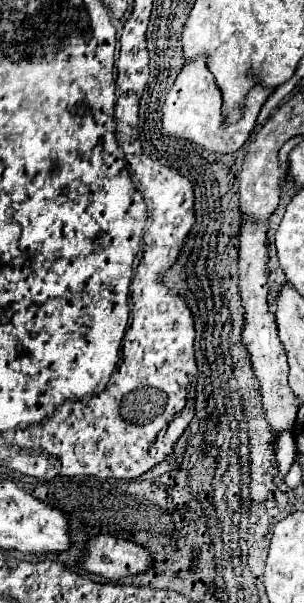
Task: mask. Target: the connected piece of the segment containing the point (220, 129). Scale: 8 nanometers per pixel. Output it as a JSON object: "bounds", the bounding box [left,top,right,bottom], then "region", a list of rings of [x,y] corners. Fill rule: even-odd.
{"bounds":[162,57,274,153],"region":[[[194,57],[190,61],[184,63],[180,75],[176,77],[174,85],[170,87],[168,95],[166,95],[166,103],[162,109],[162,125],[166,129],[166,133],[170,135],[178,135],[182,139],[194,141],[198,145],[202,145],[204,149],[210,149],[214,153],[234,153],[238,151],[250,137],[258,113],[262,109],[262,105],[266,103],[266,99],[274,93],[274,89],[264,87],[264,85],[254,85],[244,101],[242,101],[242,117],[236,123],[226,123],[224,121],[224,113],[222,113],[222,93],[212,77],[212,73],[206,67],[206,59],[204,57]]]}

